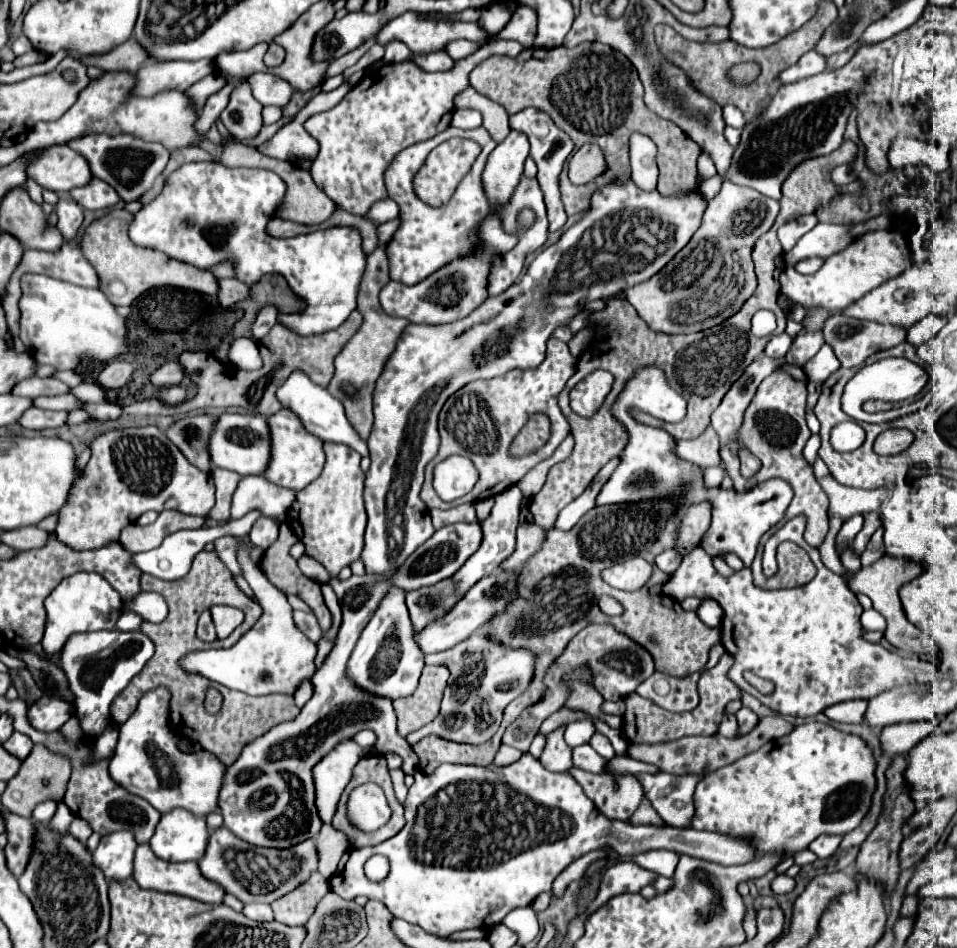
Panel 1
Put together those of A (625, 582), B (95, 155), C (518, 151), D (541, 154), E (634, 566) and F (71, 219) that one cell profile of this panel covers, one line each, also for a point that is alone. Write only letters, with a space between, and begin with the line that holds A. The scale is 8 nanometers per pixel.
A E
B
C
D
F

